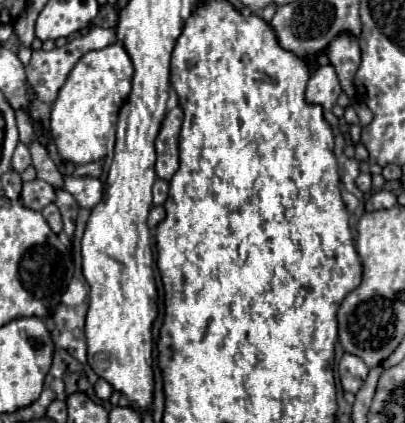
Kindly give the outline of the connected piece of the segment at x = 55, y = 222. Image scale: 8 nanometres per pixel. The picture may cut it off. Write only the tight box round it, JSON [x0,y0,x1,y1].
[43,203,63,233]

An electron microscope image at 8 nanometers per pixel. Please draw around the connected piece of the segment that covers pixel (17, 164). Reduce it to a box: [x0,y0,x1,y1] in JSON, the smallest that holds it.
[13,143,31,173]

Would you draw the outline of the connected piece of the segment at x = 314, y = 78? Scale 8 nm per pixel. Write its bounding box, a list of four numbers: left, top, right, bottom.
[305,65,341,111]

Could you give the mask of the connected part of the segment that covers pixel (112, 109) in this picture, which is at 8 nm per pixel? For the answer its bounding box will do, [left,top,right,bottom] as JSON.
[51,41,133,165]

